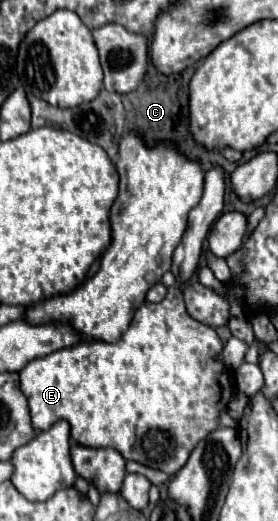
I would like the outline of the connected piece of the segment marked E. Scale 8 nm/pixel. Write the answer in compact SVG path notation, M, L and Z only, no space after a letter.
M171 286L159 302L143 302L123 336L109 344L103 340L79 342L71 348L57 350L49 356L31 360L21 372L21 390L29 400L35 430L47 430L57 420L71 424L71 438L77 444L93 448L115 448L125 460L135 460L169 476L177 474L187 462L199 440L219 428L219 414L231 400L229 368L215 360L223 350L217 332L191 318L183 304L179 286Z

